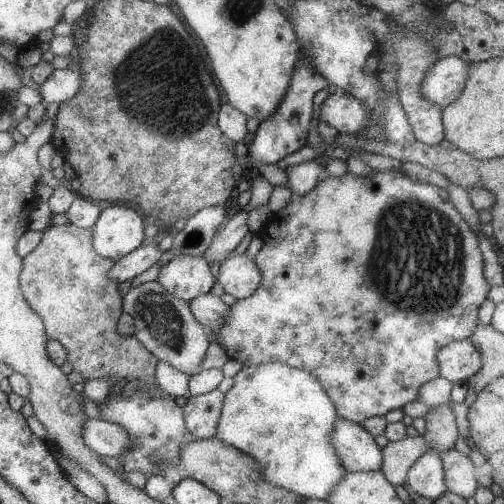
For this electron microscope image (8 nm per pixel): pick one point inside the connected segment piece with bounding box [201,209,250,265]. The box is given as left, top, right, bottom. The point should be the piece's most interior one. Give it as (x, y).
(228, 237)

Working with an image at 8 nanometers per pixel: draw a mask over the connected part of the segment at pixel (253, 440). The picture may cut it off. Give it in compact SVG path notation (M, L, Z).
M279 361L244 366L234 381L223 401L217 438L250 455L256 466L261 467L264 480L274 487L287 489L305 499L328 499L347 476L347 470L331 441L340 416L324 386L310 372Z

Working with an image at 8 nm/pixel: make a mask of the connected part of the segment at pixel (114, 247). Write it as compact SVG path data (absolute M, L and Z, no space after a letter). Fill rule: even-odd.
M112 203L104 208L92 228L95 250L114 261L132 253L144 240L144 220L128 204Z

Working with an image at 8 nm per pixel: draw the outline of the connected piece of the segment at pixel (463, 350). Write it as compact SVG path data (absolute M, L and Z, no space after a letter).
M470 339L452 342L441 350L437 359L440 366L439 377L452 383L467 382L483 368L481 351Z

